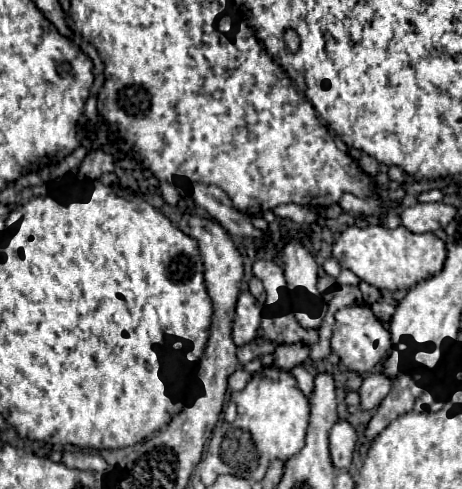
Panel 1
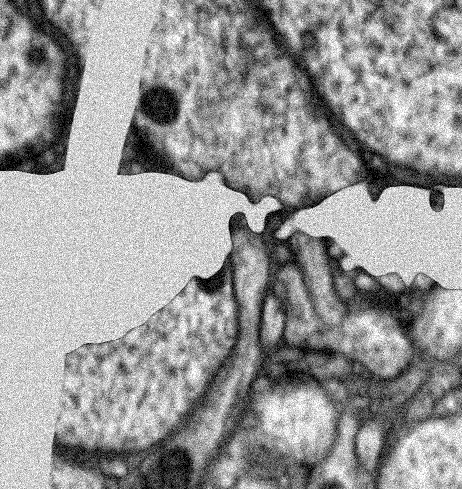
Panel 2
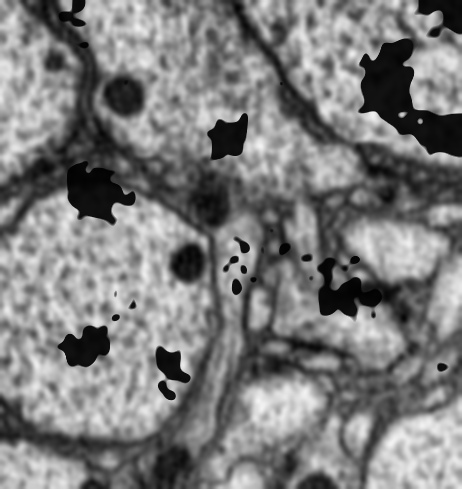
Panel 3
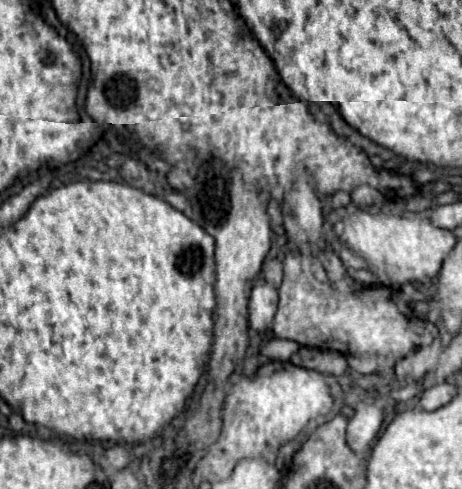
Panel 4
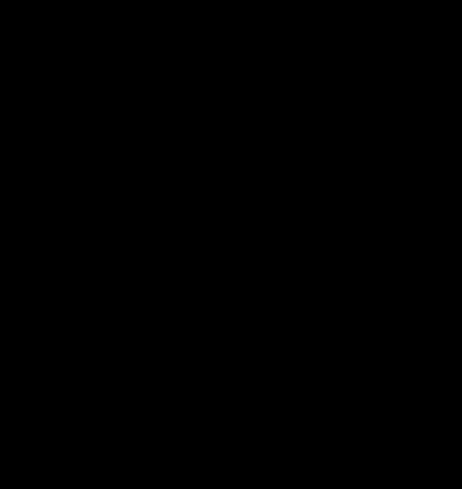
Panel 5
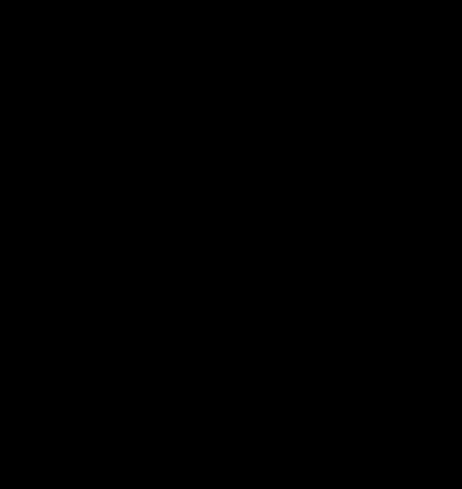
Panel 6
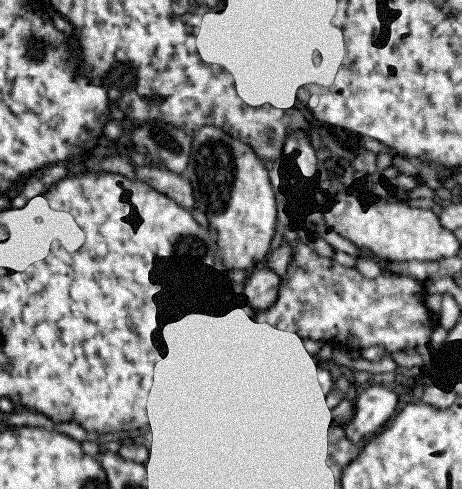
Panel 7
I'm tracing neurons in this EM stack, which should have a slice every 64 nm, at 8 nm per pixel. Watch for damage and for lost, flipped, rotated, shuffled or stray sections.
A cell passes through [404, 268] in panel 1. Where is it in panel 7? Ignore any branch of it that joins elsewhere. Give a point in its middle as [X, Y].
[392, 231]

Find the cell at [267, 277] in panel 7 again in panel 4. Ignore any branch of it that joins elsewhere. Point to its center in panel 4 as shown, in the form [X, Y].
[263, 300]

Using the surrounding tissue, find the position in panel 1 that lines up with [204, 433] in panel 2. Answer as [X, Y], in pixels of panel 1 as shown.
[189, 429]

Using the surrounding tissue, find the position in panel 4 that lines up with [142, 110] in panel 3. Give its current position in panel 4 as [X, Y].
[138, 109]

